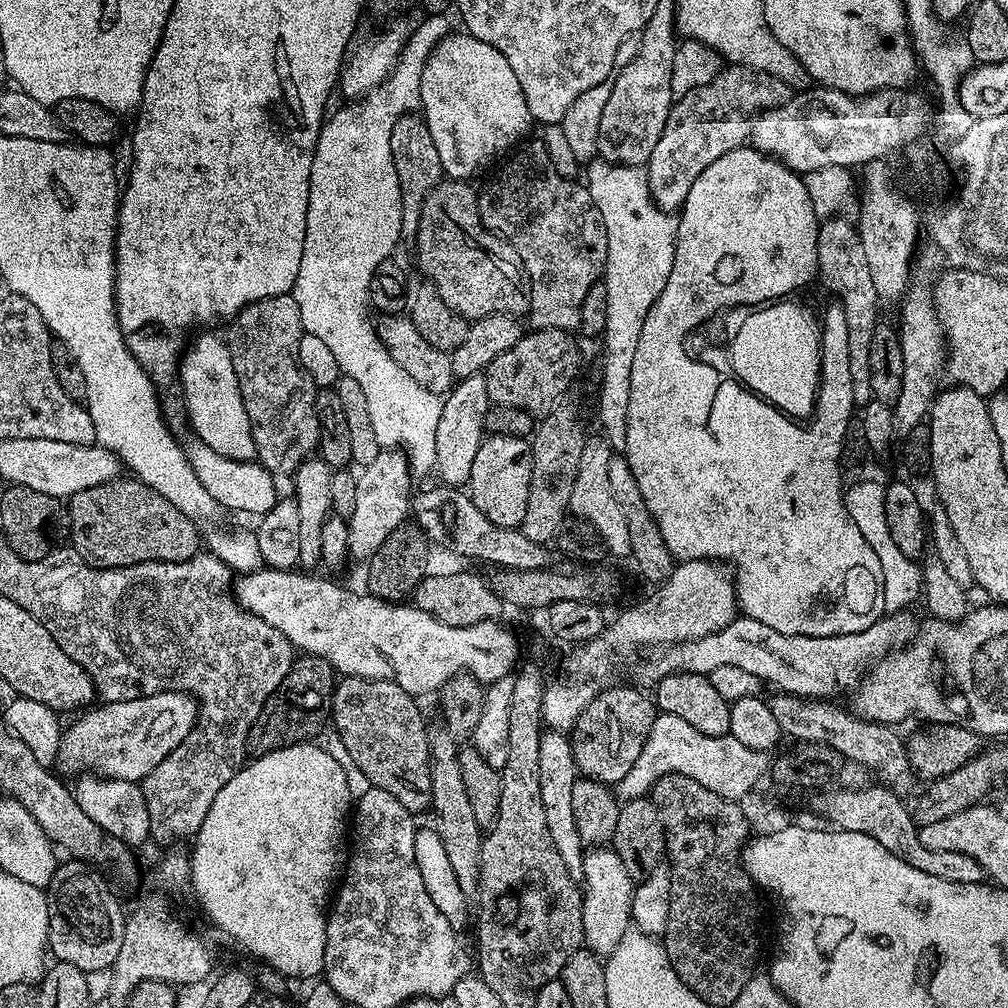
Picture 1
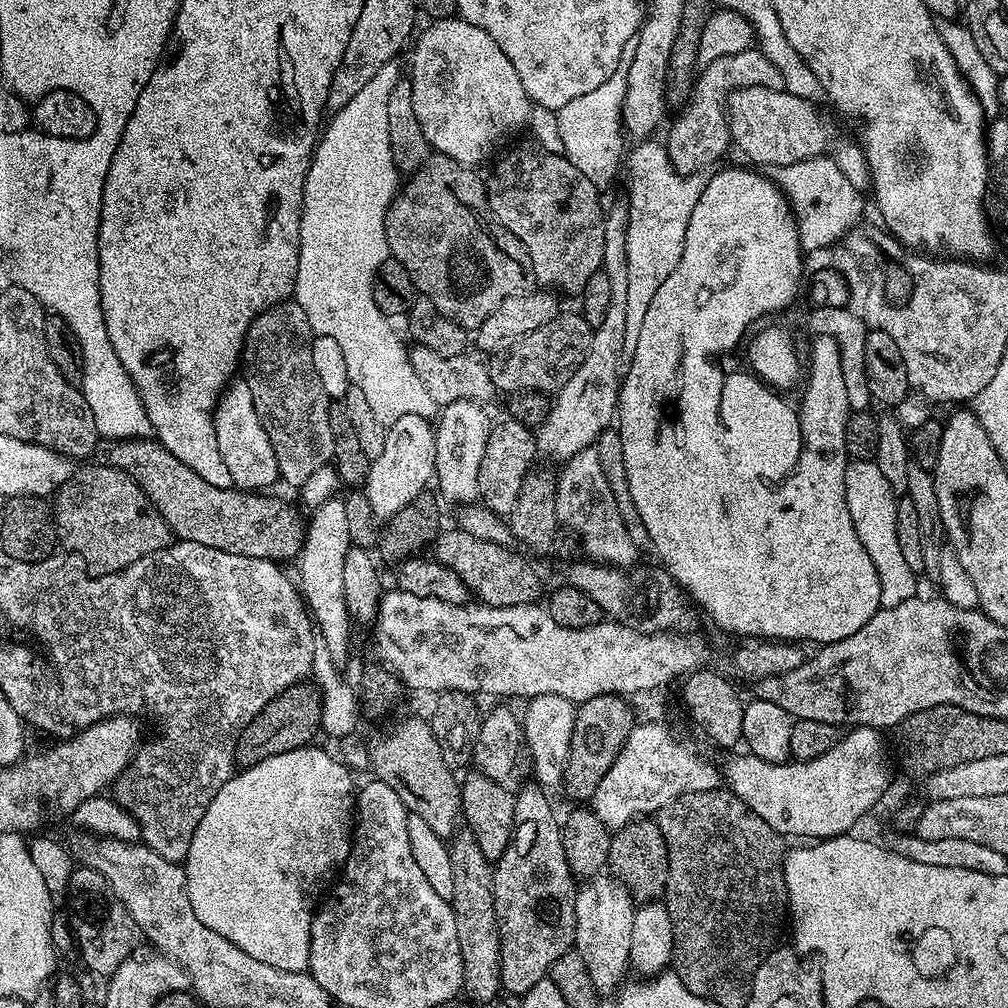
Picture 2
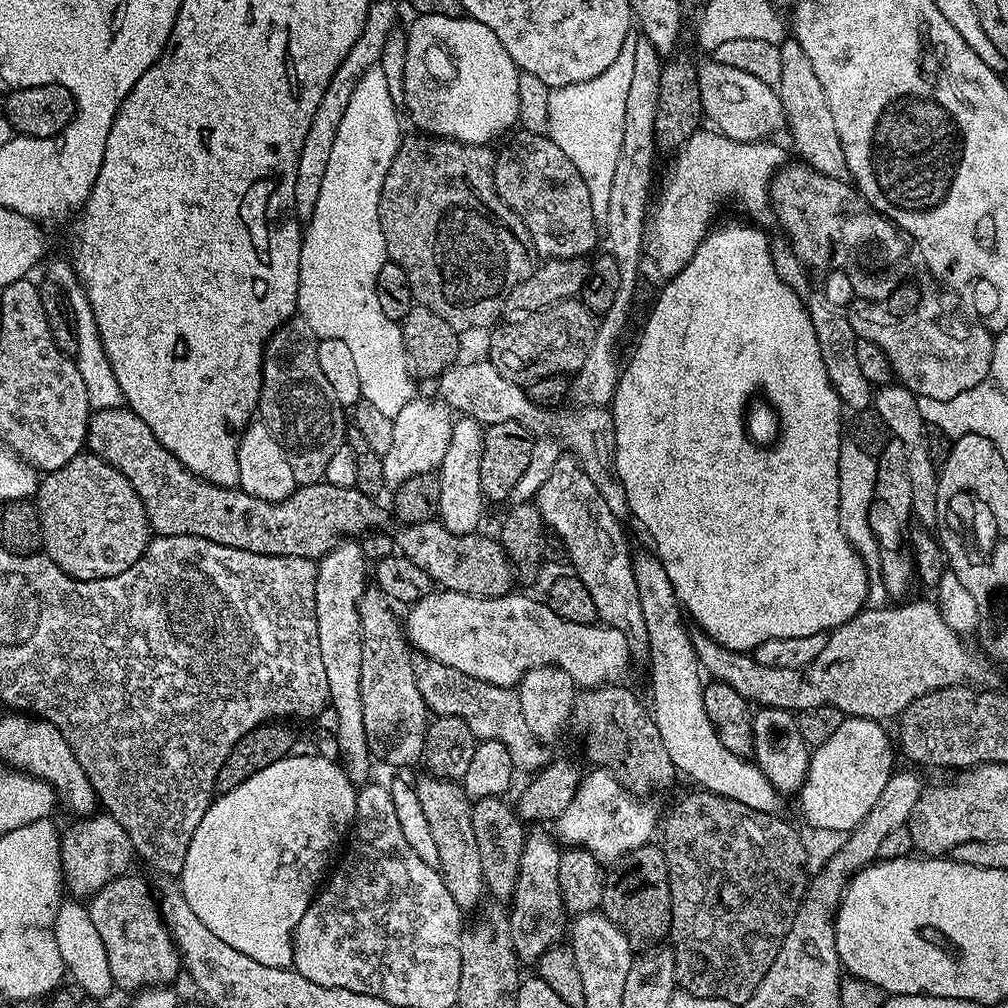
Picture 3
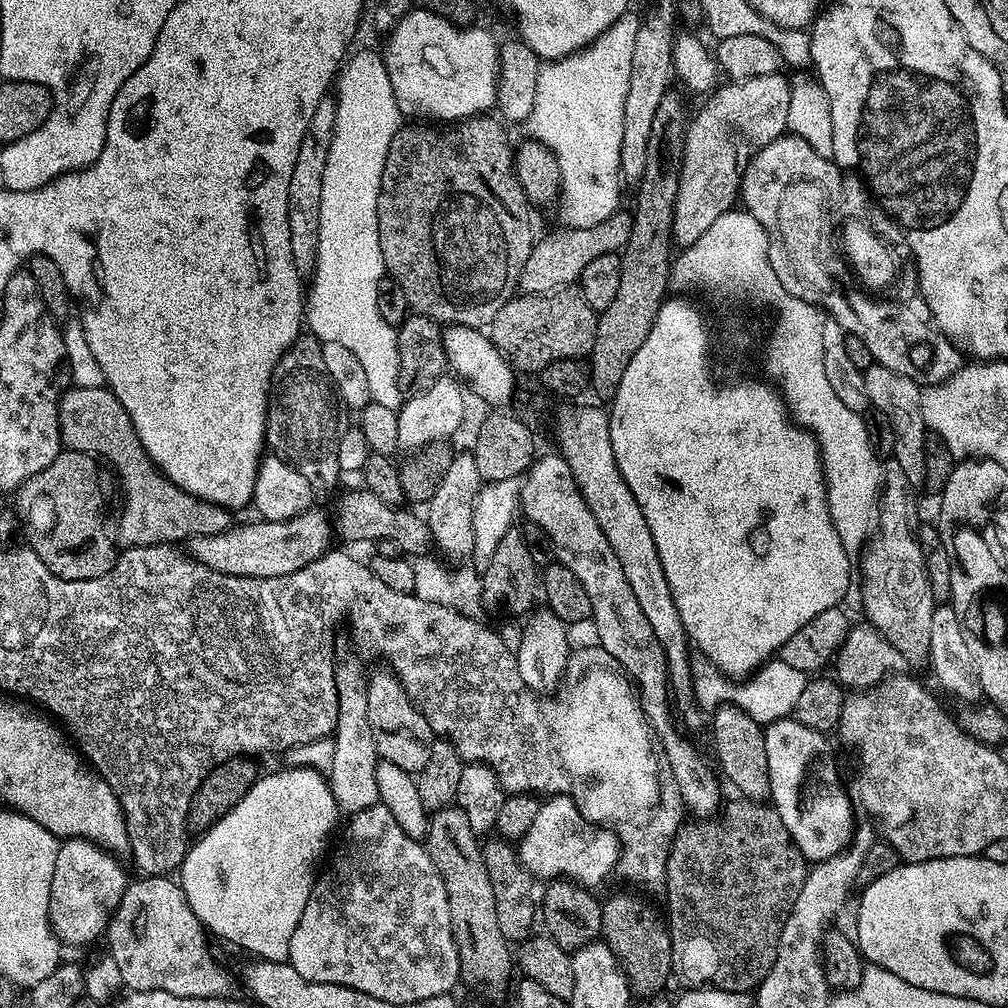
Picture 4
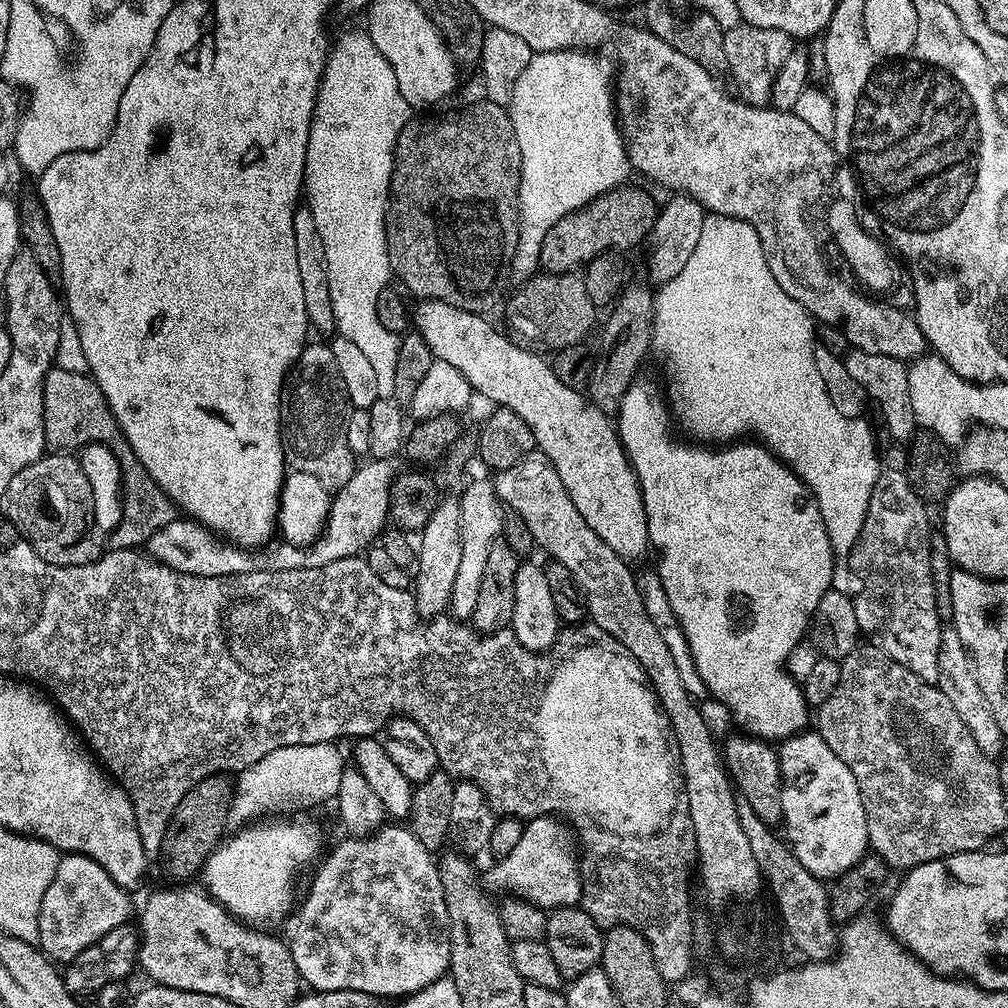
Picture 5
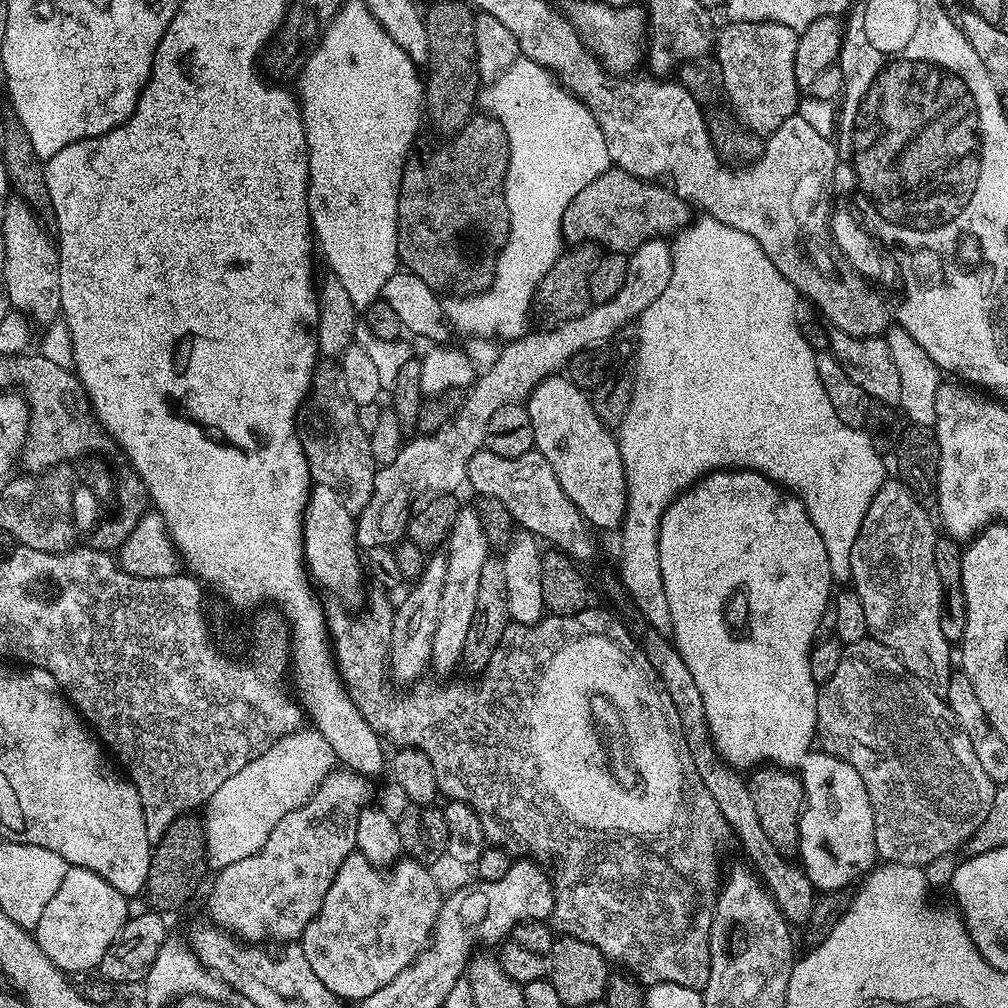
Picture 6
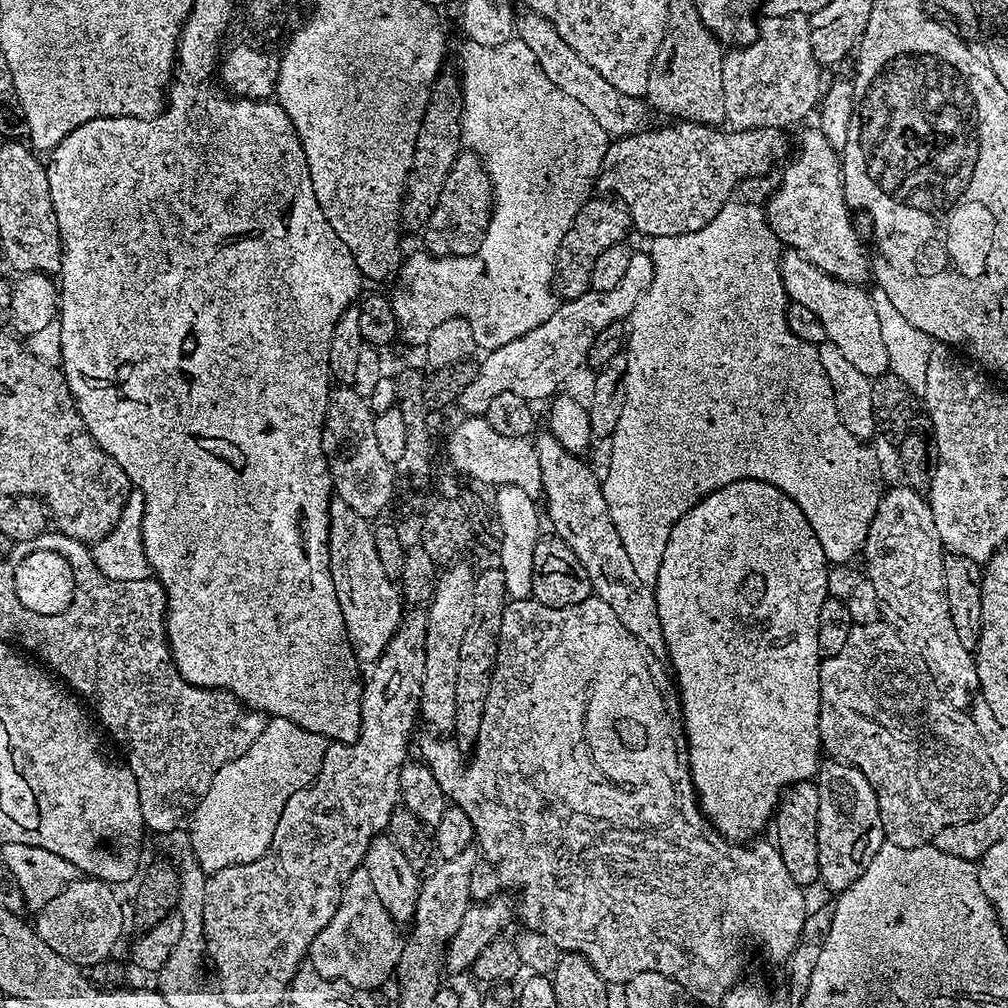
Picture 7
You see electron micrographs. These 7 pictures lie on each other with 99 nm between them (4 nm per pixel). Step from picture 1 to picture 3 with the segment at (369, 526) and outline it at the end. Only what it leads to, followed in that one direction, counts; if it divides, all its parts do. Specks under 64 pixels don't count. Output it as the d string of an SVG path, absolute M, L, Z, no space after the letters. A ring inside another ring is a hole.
M422 396L406 402L406 406L402 406L402 410L398 410L398 414L392 417L394 438L390 442L390 450L386 450L382 458L385 485L395 486L418 474L435 473L442 458L446 458L446 446L450 446L454 413L443 400L431 400L428 396Z

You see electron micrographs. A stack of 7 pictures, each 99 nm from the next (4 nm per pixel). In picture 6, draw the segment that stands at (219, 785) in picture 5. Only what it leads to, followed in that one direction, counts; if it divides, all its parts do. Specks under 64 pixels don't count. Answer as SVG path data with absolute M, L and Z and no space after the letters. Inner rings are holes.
M185 814L170 822L166 834L162 834L162 838L153 847L150 858L150 874L146 885L149 909L169 914L168 912L174 911L175 908L182 907L195 894L204 872L209 871L205 850L204 822L199 815Z

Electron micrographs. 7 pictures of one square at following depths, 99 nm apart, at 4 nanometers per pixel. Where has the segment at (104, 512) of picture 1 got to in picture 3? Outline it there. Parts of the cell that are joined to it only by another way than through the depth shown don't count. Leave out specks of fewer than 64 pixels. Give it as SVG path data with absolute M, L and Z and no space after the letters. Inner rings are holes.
M75 456L66 462L66 466L47 473L39 481L34 505L41 524L43 555L75 580L97 580L122 574L122 570L130 570L130 566L134 566L134 562L138 562L148 548L150 529L142 498L138 498L134 486L130 486L122 473L97 456Z

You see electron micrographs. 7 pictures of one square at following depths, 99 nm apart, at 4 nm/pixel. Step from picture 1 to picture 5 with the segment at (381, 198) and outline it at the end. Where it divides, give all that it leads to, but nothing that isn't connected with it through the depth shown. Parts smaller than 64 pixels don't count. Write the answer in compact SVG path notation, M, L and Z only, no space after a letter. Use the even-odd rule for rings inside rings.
M367 31L348 32L337 44L335 41L328 53L328 61L324 64L316 105L312 111L303 191L306 193L306 206L314 214L318 234L322 234L322 246L326 246L330 302L334 306L336 332L356 343L363 356L372 363L378 381L378 394L382 400L390 400L394 394L394 365L398 362L400 336L386 330L386 326L378 322L376 290L368 292L368 288L360 288L364 286L364 282L360 280L358 252L352 252L352 186L362 186L362 176L366 172L368 176L374 176L378 184L388 189L392 187L392 180L396 180L392 174L392 156L396 152L398 134L409 119L410 109L406 98L402 98L402 90L398 90L398 78L394 78L390 62L382 58L382 50L374 46Z

